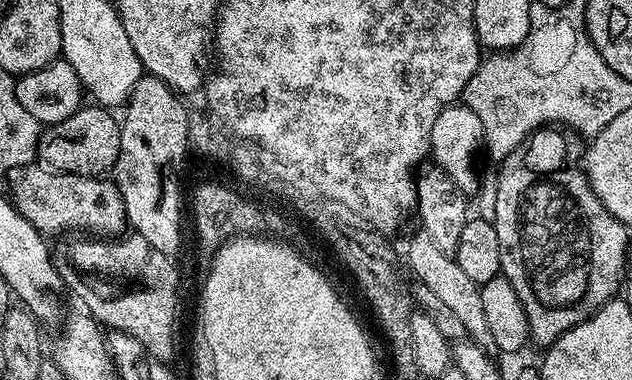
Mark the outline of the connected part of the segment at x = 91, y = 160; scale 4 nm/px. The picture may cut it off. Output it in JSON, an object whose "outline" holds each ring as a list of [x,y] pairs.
{"outline":[[[99,104],[91,105],[85,105],[83,108],[76,110],[74,116],[70,116],[58,124],[47,127],[41,133],[38,155],[40,154],[39,161],[43,165],[53,170],[65,170],[71,174],[90,174],[93,176],[103,175],[105,172],[113,169],[116,163],[116,157],[120,151],[120,122],[118,121],[117,115],[115,118],[112,115],[115,113],[109,112],[105,107]]]}

